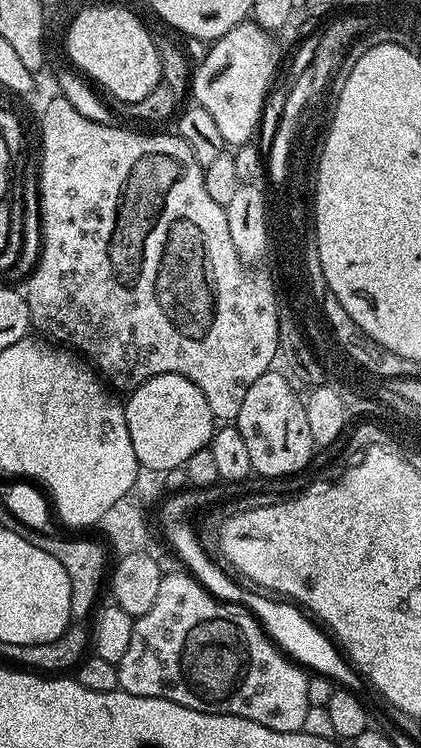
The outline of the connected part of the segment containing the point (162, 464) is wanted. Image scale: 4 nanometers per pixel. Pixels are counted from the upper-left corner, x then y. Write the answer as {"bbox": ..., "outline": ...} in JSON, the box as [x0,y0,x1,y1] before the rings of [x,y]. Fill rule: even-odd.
{"bbox":[124,374,214,473],"outline":[[[162,374],[142,382],[142,386],[133,388],[124,404],[126,426],[130,430],[130,442],[134,442],[134,454],[137,465],[149,473],[154,471],[168,472],[171,468],[182,467],[190,458],[190,454],[198,454],[198,450],[209,447],[214,431],[214,417],[206,398],[202,398],[202,390],[194,386],[186,378],[178,374]]]}

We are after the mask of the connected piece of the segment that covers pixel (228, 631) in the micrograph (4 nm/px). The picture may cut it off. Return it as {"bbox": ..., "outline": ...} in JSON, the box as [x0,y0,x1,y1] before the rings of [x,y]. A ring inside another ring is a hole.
{"bbox":[118,571,309,732],"outline":[[[187,571],[172,572],[161,575],[160,585],[158,586],[158,598],[154,598],[154,606],[146,614],[135,617],[132,622],[132,633],[130,634],[130,647],[126,654],[122,654],[118,665],[118,678],[120,679],[120,688],[125,692],[135,696],[149,696],[150,698],[166,698],[170,702],[178,702],[190,710],[199,712],[209,712],[215,716],[237,716],[238,718],[250,718],[250,722],[258,722],[262,726],[270,726],[270,730],[279,732],[302,732],[308,713],[308,677],[309,673],[305,671],[300,664],[293,662],[272,642],[269,635],[261,627],[259,621],[248,611],[247,608],[239,603],[224,603],[223,600],[217,600],[211,595]]]}

